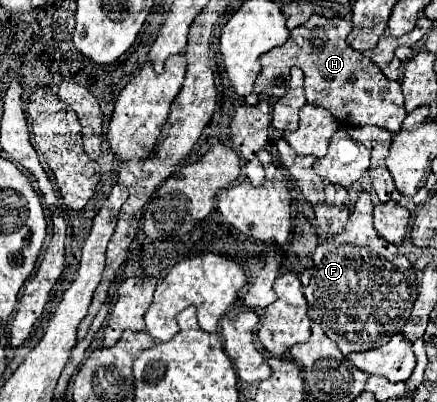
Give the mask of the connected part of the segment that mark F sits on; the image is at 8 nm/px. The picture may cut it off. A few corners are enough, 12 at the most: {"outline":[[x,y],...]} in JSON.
{"outline":[[369,193],[317,247],[305,299],[357,351],[401,333],[407,257],[373,229]]}

